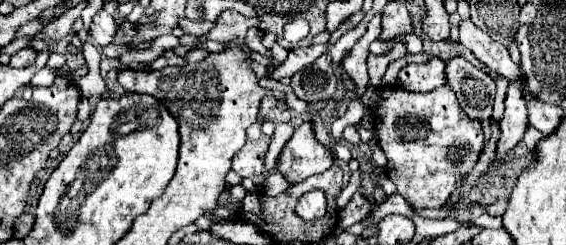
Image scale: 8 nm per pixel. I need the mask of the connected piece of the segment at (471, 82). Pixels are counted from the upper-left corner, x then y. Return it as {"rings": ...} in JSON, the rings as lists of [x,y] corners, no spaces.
{"rings":[[[453,57],[445,65],[447,85],[455,91],[461,109],[471,119],[491,119],[495,101],[495,79],[463,57]]]}

